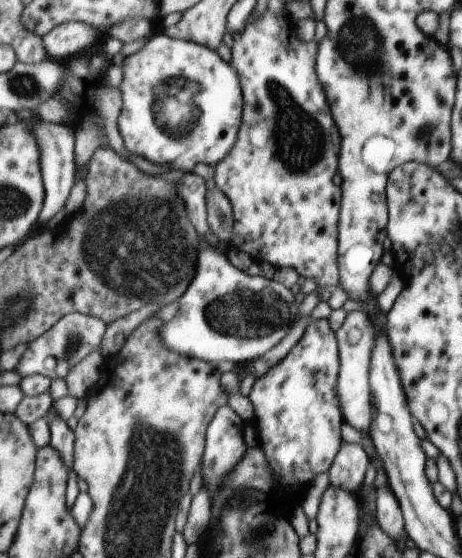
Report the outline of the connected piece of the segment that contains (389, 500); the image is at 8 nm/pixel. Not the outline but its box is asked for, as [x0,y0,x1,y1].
[375,485,405,542]

